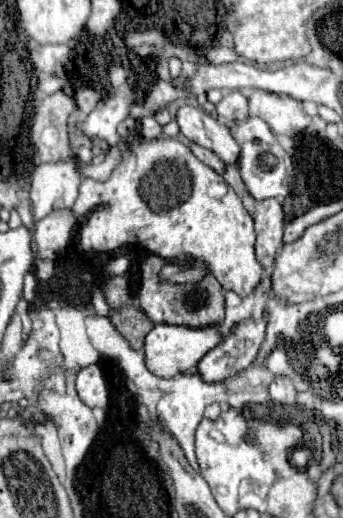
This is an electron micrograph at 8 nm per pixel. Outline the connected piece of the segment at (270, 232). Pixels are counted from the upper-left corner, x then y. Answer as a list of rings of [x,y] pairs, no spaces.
[[[226,166],[224,180],[234,188],[238,198],[242,200],[248,214],[254,218],[256,224],[256,258],[264,268],[274,264],[276,252],[282,248],[282,234],[284,234],[284,212],[278,200],[256,200],[246,190],[240,174],[236,168]]]

